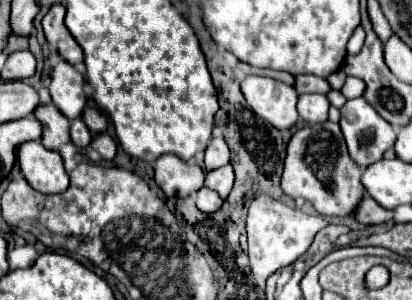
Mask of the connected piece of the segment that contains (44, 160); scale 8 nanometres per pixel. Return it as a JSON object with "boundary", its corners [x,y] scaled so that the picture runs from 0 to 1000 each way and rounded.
{"boundary":[[[66,470],[41,497],[51,577],[95,643],[148,643],[167,623],[167,583],[143,503],[114,497],[100,470]]]}

